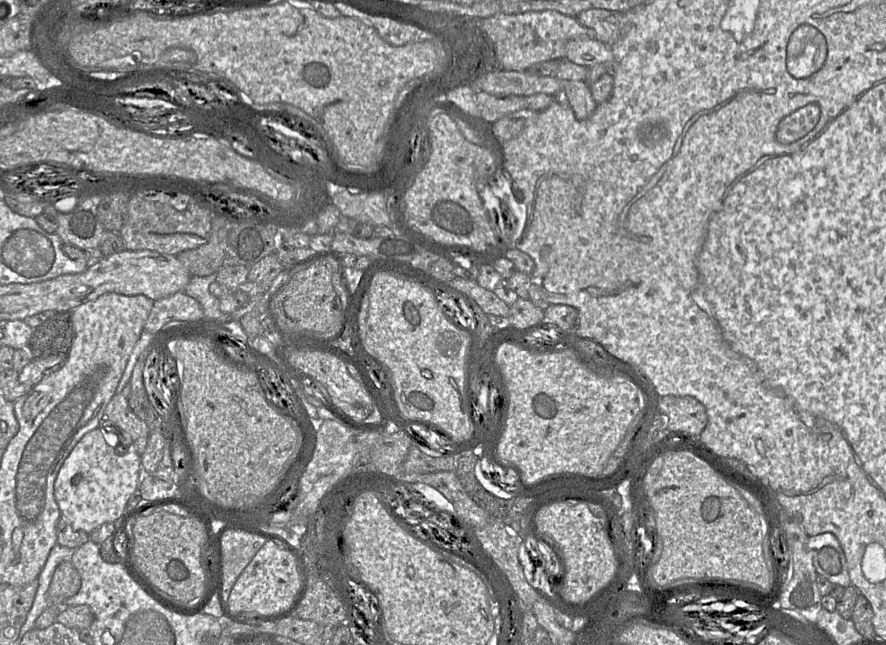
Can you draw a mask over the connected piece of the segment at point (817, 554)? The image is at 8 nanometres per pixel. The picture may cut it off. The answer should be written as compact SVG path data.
M826 532L810 536L807 546L818 576L842 587L851 585L846 557L834 534Z

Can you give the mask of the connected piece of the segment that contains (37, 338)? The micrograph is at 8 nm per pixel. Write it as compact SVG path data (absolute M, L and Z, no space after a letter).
M67 311L55 313L42 324L33 328L28 346L33 353L33 359L43 359L51 355L66 355L67 360L72 341L73 326L71 322L71 312Z

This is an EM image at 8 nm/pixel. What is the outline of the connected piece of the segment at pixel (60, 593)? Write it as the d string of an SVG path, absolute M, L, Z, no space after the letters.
M64 560L54 570L48 591L47 606L34 623L34 628L44 629L56 622L65 601L81 587L81 577L71 560Z

